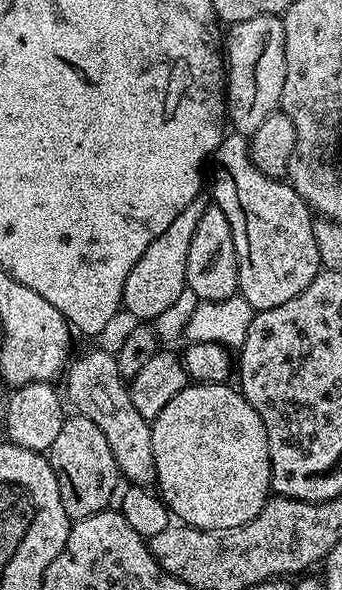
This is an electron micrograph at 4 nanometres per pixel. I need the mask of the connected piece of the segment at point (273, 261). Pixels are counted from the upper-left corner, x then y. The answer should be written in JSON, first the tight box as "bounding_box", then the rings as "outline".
{"bounding_box":[210,131,322,311],"outline":[[[235,131],[229,132],[221,139],[220,145],[215,151],[214,160],[210,165],[210,173],[212,169],[211,200],[220,208],[222,215],[226,215],[226,219],[230,219],[230,231],[234,235],[234,247],[236,248],[236,258],[238,259],[239,296],[244,297],[246,303],[250,303],[250,307],[253,311],[259,311],[262,309],[269,309],[270,307],[279,307],[281,303],[287,303],[288,300],[294,299],[294,295],[306,291],[306,287],[310,287],[310,283],[313,279],[321,273],[322,266],[320,263],[320,256],[318,255],[318,243],[314,243],[314,227],[312,226],[314,214],[312,210],[309,209],[308,204],[292,190],[292,186],[288,184],[287,180],[277,179],[270,175],[266,175],[262,171],[258,171],[258,167],[252,162],[251,155],[248,154],[248,143],[249,138],[245,136],[245,134],[237,133]]]}

